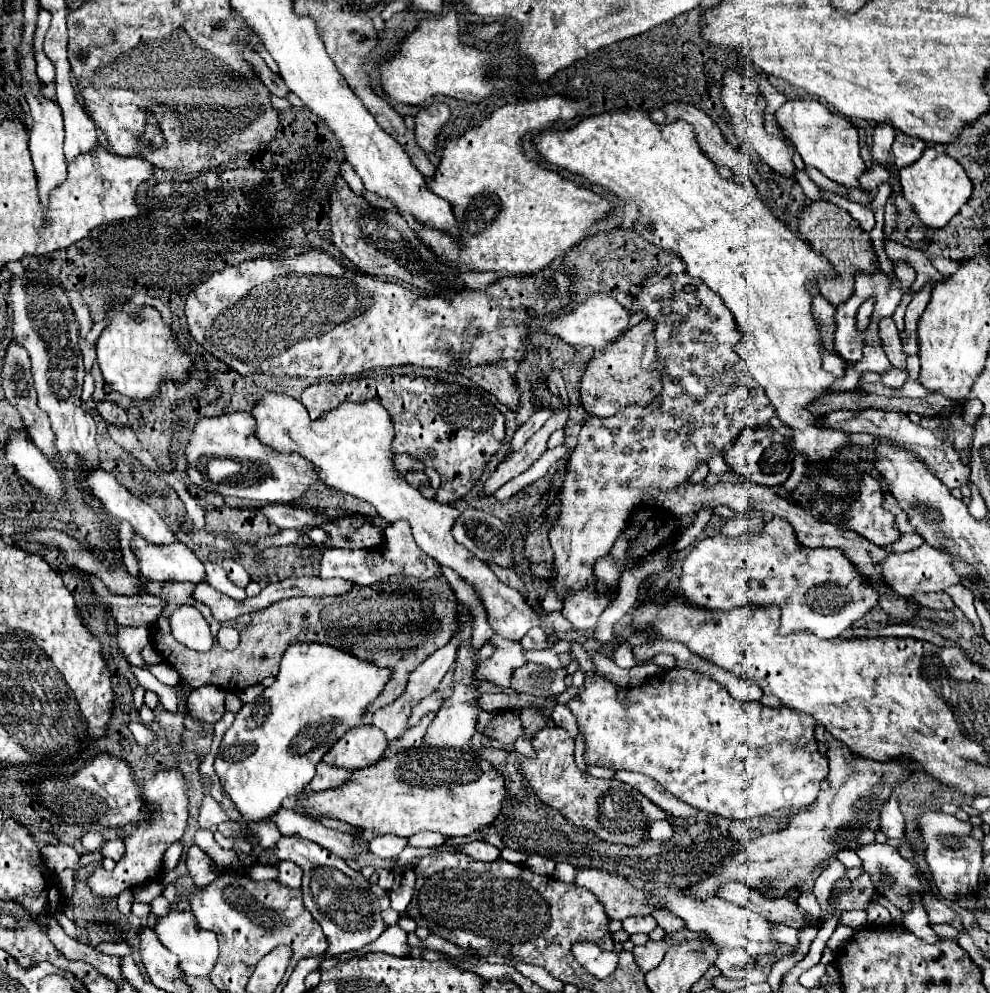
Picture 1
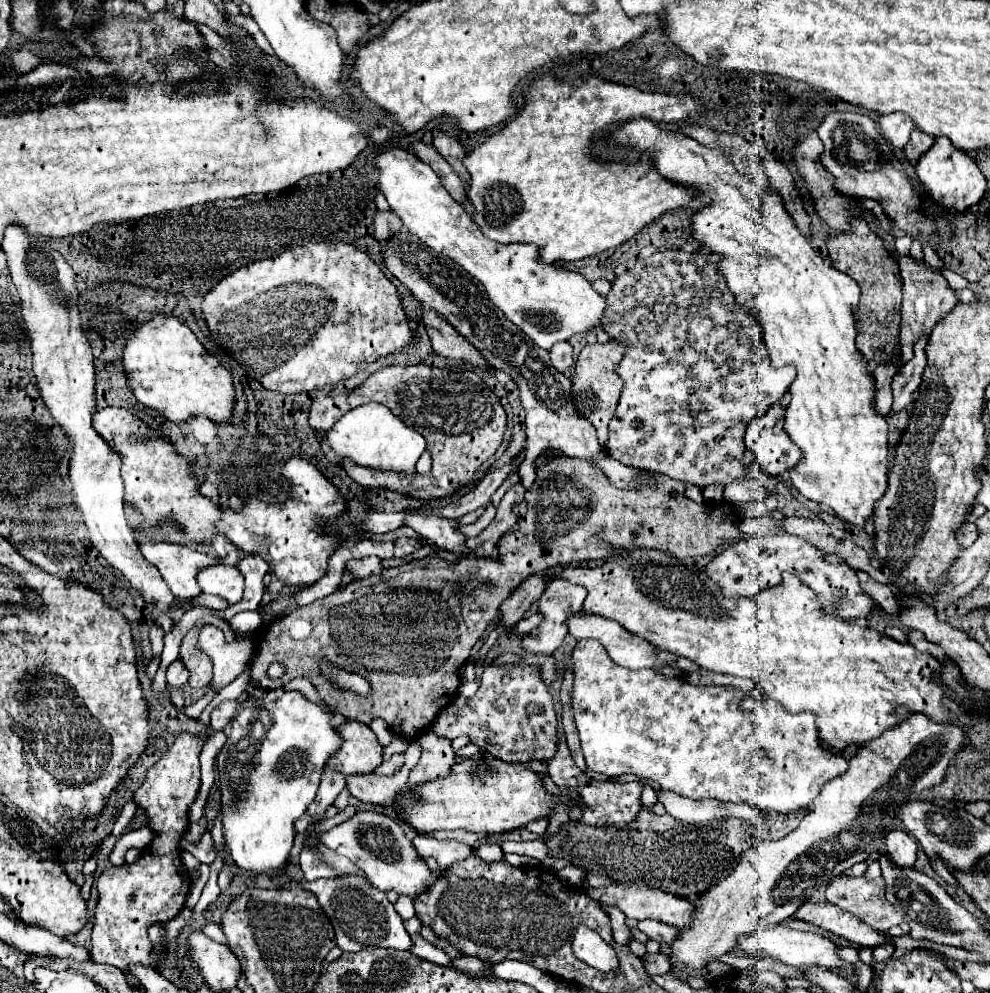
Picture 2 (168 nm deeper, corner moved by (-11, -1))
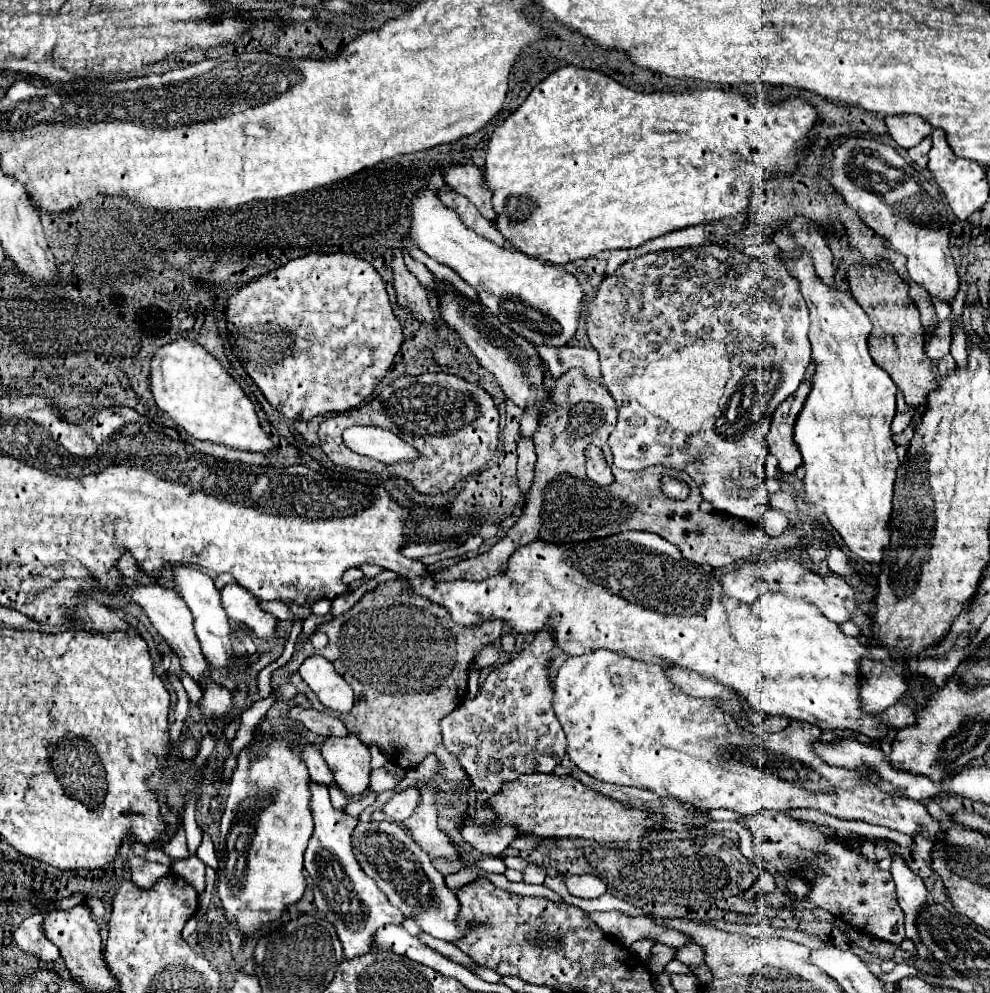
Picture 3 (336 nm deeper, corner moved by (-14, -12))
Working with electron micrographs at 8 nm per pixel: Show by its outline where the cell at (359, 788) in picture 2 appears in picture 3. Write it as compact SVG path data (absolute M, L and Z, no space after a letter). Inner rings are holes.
M408 787L400 793L396 793L386 805L384 805L384 813L388 815L388 819L402 823L404 819L408 819L416 805L420 805L420 791L416 787Z

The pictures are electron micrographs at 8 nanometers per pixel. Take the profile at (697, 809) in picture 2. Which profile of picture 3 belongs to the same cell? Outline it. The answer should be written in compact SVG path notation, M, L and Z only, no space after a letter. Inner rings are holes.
M760 811L744 817L742 823L754 833L756 853L768 861L780 875L798 875L810 885L808 901L830 911L836 919L856 927L868 937L900 945L904 935L904 913L896 899L896 885L890 871L882 871L878 861L870 861L844 839L824 835L780 811Z

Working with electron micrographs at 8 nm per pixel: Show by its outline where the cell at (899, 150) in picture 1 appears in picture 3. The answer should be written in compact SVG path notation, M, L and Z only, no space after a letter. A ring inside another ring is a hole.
M926 137L926 139L922 139L916 147L908 149L910 159L912 159L920 169L926 169L926 165L928 165L928 151L930 151L930 147L932 147L932 141L930 141L930 137Z

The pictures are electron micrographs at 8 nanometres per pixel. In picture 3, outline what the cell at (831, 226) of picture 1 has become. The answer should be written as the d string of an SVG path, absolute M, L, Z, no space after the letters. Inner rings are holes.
M878 261L878 267L852 265L846 277L852 297L874 325L868 335L874 363L892 377L896 387L904 393L908 407L916 411L924 409L928 395L938 387L938 379L932 369L932 361L926 355L926 331L920 321L920 311L908 295L908 285L884 261Z

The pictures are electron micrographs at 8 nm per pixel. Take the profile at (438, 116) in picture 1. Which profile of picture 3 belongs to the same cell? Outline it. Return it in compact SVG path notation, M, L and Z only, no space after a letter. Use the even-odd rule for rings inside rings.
M472 165L450 167L448 173L444 173L444 179L456 193L468 197L486 219L496 223L496 211L492 205L492 191L484 187L484 173L482 171L478 171Z

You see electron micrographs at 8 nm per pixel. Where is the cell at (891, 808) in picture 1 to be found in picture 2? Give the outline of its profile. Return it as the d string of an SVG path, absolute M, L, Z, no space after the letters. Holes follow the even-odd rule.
M893 830L887 834L885 838L885 846L887 846L887 856L893 856L895 864L901 866L913 866L915 862L915 852L917 852L917 844L915 840L905 832L905 830Z

